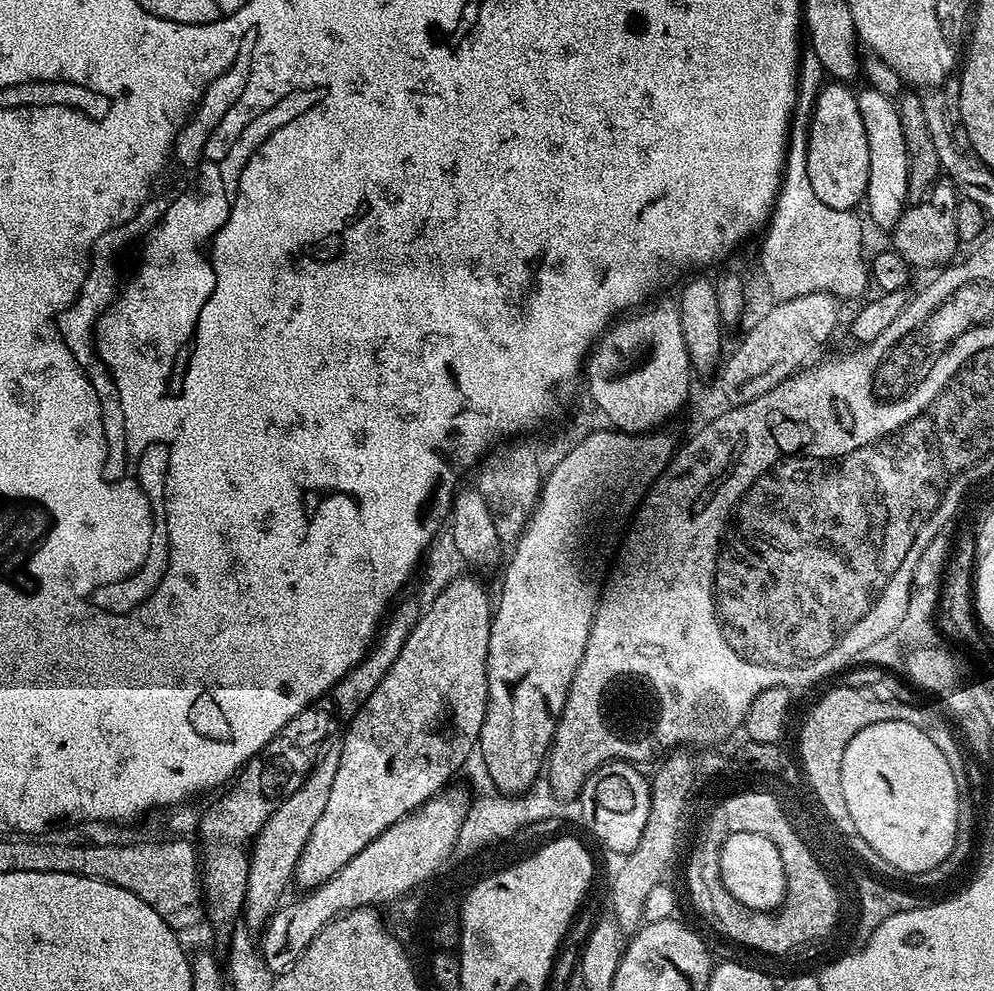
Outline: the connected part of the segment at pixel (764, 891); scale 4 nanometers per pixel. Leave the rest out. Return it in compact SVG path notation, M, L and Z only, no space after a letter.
M729 832L719 856L722 882L738 902L759 912L779 909L787 894L786 874L783 873L782 858L777 846L762 834Z

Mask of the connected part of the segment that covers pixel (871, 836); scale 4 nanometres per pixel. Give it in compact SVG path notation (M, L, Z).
M891 720L874 722L866 730L858 730L842 754L842 794L846 794L846 806L858 834L901 874L933 870L951 854L960 817L954 770L950 770L950 762L946 762L942 750L918 726Z

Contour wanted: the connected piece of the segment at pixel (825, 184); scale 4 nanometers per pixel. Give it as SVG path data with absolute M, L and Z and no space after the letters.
M828 82L817 95L809 128L809 154L806 167L811 185L822 202L835 210L855 209L864 199L870 174L870 146L866 146L866 130L858 110L856 92L847 83Z

